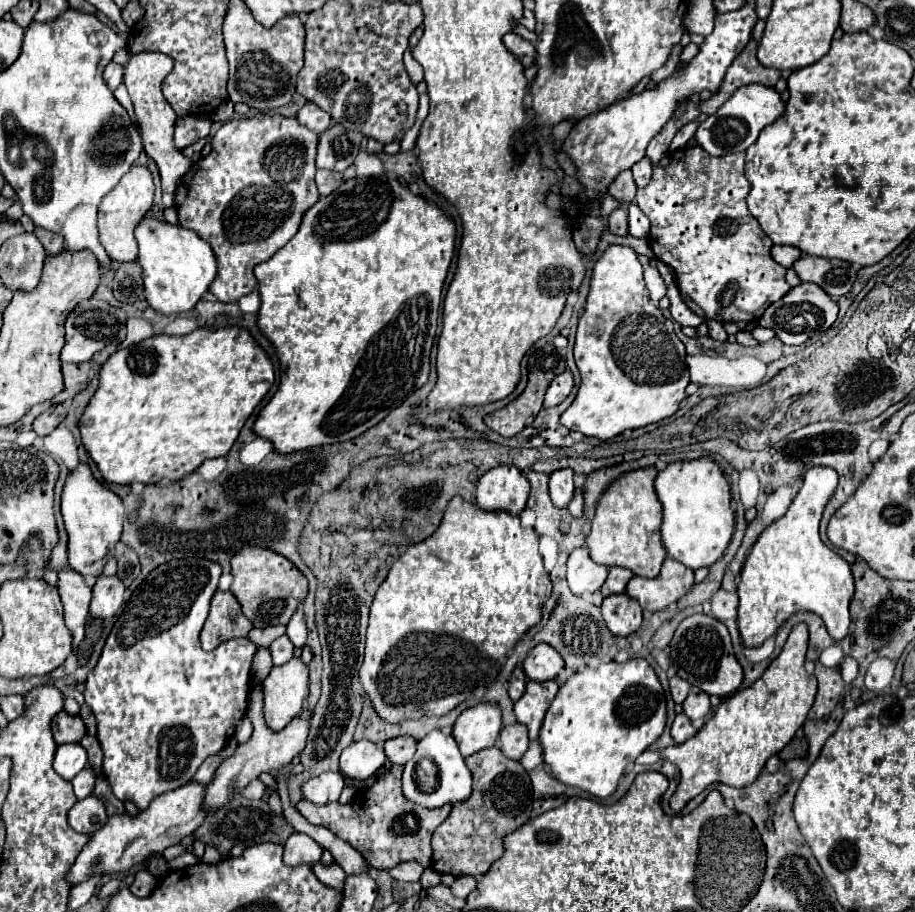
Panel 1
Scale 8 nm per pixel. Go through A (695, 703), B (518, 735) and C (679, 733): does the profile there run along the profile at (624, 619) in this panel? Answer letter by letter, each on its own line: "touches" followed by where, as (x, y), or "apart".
A: apart
B: apart
C: apart

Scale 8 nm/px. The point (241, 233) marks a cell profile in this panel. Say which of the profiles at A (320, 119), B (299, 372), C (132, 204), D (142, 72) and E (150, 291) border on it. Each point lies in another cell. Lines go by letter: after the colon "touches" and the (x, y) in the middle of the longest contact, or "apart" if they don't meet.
A: touches (305, 126)
B: touches (282, 245)
C: apart
D: touches (182, 177)
E: touches (211, 249)

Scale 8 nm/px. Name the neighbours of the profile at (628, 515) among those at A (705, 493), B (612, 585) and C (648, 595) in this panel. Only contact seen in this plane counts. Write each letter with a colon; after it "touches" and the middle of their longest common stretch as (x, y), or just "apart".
A: touches (661, 514)
B: touches (623, 567)
C: touches (652, 577)

